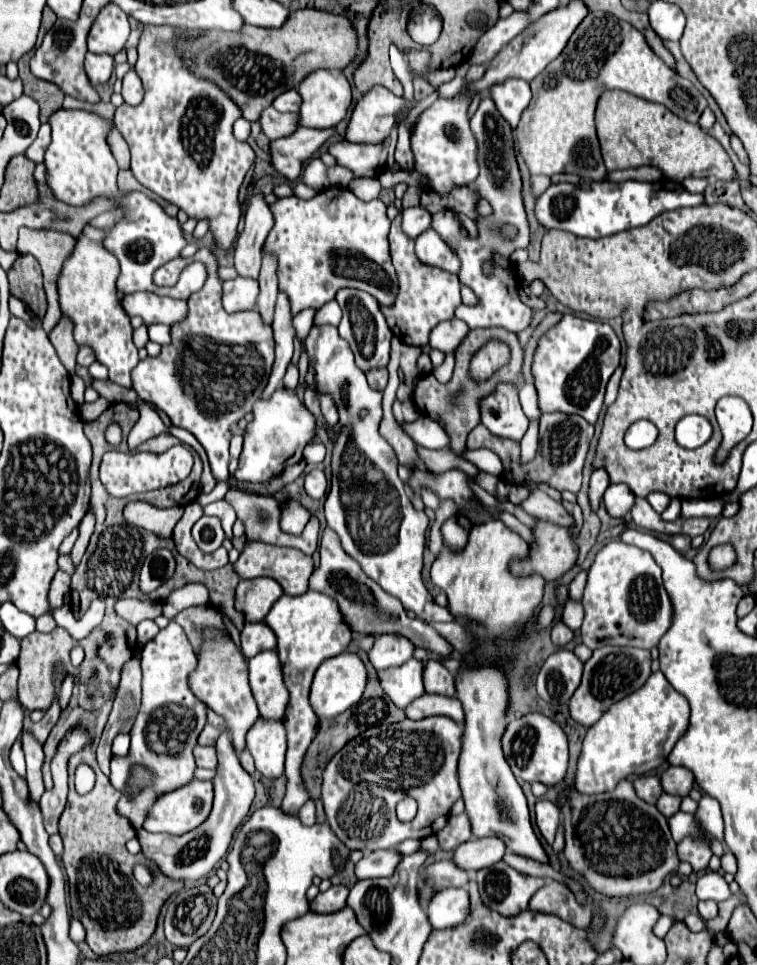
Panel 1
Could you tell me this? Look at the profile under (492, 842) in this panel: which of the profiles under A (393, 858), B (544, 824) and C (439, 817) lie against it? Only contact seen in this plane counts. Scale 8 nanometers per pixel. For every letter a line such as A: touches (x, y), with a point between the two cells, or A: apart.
A: apart
B: apart
C: apart

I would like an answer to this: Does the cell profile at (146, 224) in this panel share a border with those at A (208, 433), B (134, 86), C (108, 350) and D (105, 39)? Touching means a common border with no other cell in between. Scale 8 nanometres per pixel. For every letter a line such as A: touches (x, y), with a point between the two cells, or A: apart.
A: touches (157, 268)
B: apart
C: touches (114, 256)
D: apart

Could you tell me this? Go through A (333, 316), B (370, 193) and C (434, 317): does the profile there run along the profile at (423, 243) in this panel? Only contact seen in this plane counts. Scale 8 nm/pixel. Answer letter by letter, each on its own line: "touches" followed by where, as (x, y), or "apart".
A: apart
B: apart
C: touches (430, 264)

